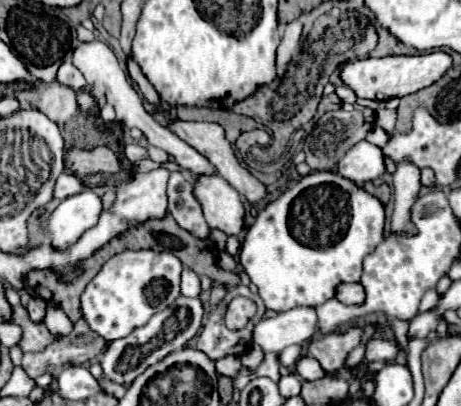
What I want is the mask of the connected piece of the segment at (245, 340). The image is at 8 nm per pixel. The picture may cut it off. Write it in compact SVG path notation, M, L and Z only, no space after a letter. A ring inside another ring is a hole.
M235 286L227 292L227 296L221 300L217 310L209 316L207 324L203 326L197 338L197 350L205 352L211 360L221 360L225 356L243 356L245 352L251 350L251 342L253 342L251 336L257 320L251 320L243 330L237 332L231 332L223 322L227 302L231 302L235 296L247 296L255 302L261 302L259 296L253 294L247 286Z

